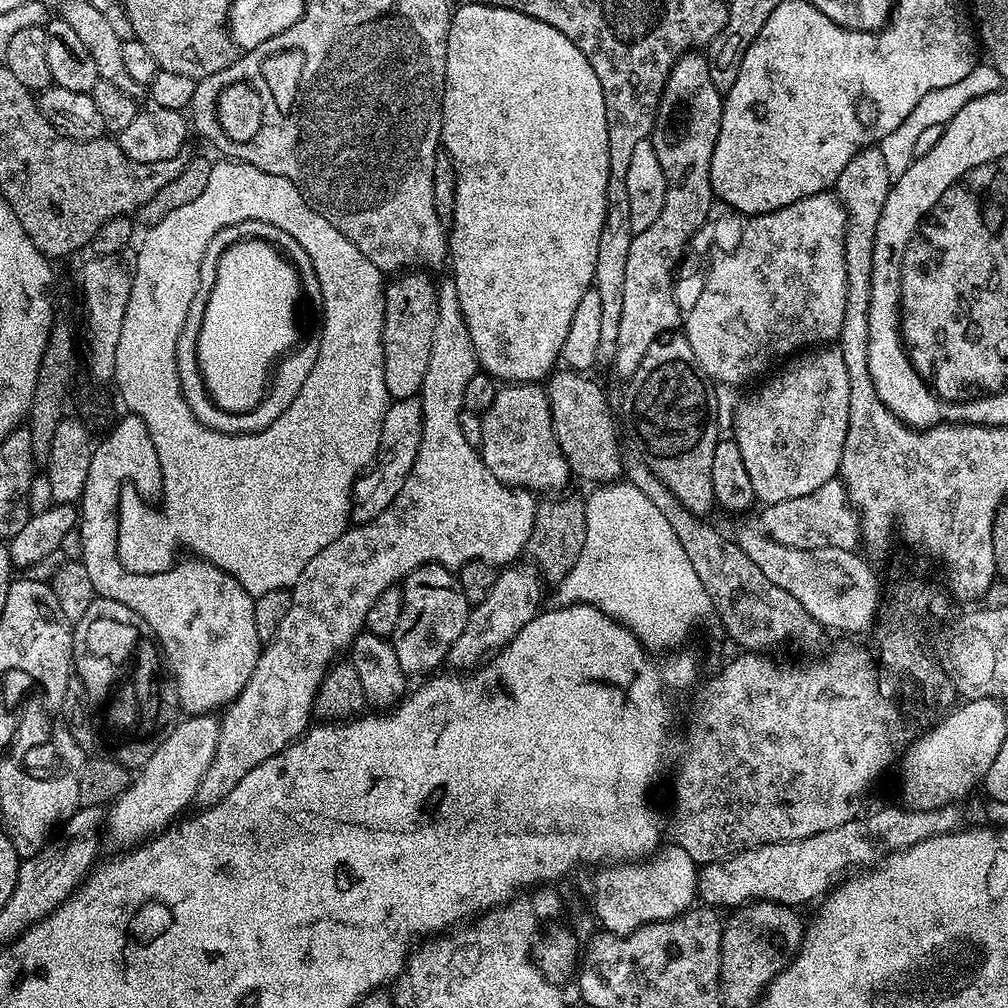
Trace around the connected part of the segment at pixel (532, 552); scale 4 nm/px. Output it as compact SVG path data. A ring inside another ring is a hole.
M560 494L555 498L544 498L536 505L534 526L530 530L526 556L535 564L541 577L549 585L559 585L561 580L574 570L574 562L582 555L582 546L586 543L586 510L584 500L576 496Z

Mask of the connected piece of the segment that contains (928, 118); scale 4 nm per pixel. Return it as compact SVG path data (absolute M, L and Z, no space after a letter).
M977 62L974 70L970 70L970 74L966 74L966 78L954 82L954 86L946 86L940 91L931 92L929 96L922 98L922 102L918 102L918 106L914 106L914 110L910 110L906 122L902 126L898 126L898 130L886 134L886 138L882 138L879 142L878 147L882 150L882 159L886 161L886 170L892 181L902 178L902 174L906 174L906 170L910 170L912 161L916 159L914 145L918 143L918 137L928 127L948 124L950 118L954 118L954 114L958 114L958 110L962 110L962 106L966 106L966 102L974 102L974 98L994 94L1001 91L1001 88L1002 81L998 70L992 67L991 63Z

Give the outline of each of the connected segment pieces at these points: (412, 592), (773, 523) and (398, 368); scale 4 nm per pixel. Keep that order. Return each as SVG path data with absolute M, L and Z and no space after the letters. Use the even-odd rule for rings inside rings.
M423 564L404 577L402 587L402 618L398 618L398 626L390 638L394 654L398 654L398 666L402 666L406 674L435 673L439 669L436 667L447 661L450 646L454 646L458 634L462 634L470 611L466 594L460 589L459 575L441 564Z
M838 478L818 486L814 494L802 494L802 498L786 498L786 502L769 504L763 509L762 527L778 542L802 550L837 548L853 550L861 543L860 514L850 502L844 483Z
M408 270L387 281L384 290L384 373L386 390L392 400L401 400L417 395L426 378L426 366L430 366L430 346L434 342L434 322L438 322L437 285L432 284L431 275L420 270Z

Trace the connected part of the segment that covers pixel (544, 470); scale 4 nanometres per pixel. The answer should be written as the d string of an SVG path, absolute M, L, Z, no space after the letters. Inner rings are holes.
M508 382L497 391L490 410L482 413L482 442L478 446L478 451L485 466L490 470L490 474L494 474L498 482L508 484L512 488L526 488L533 494L556 494L567 489L564 487L567 486L568 480L570 481L568 463L562 454L556 431L552 425L548 393L539 383Z

